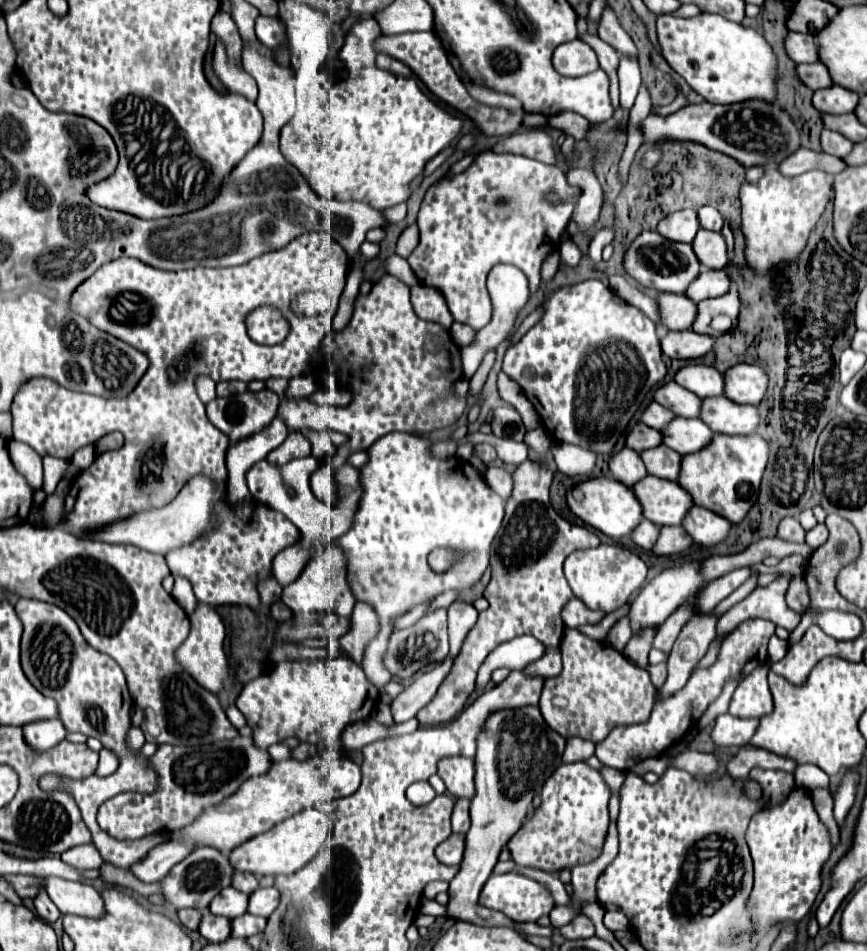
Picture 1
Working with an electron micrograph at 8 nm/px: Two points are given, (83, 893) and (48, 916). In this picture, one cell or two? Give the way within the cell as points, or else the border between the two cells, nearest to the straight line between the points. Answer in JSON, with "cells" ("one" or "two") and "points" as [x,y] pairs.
{"cells":"two","points":[[44,889],[47,891],[49,898],[55,903],[55,906],[57,906],[61,913]]}

